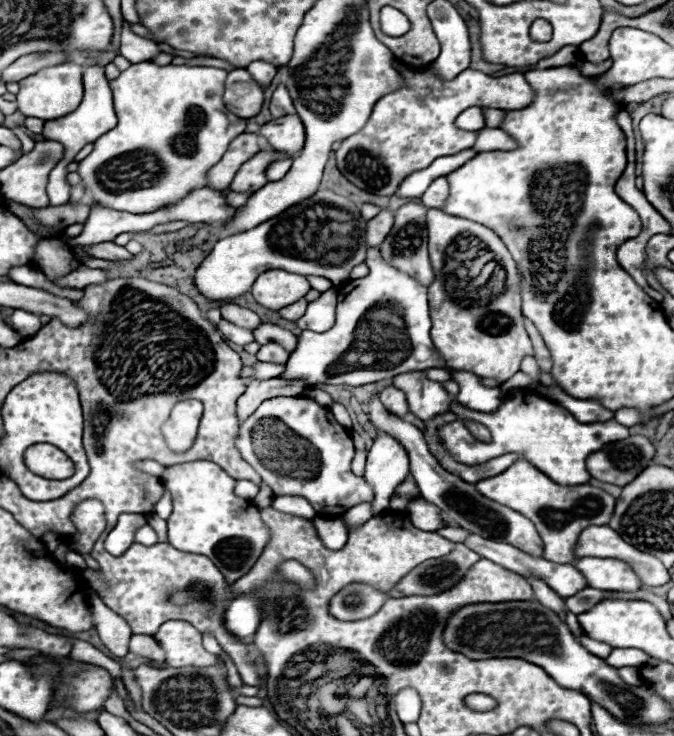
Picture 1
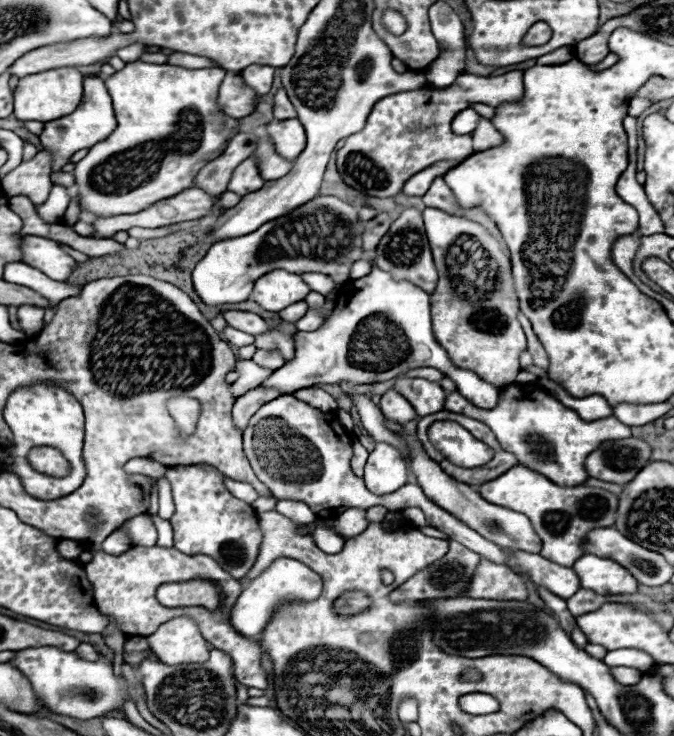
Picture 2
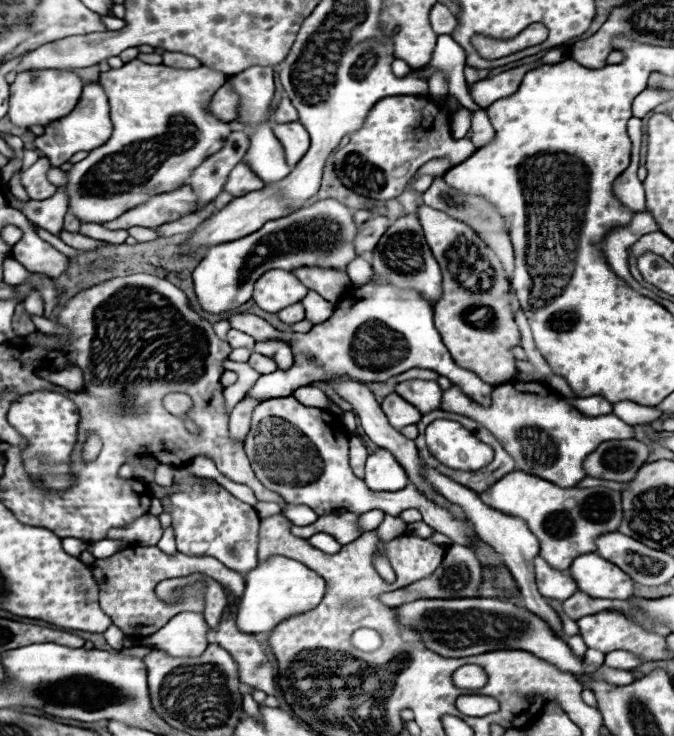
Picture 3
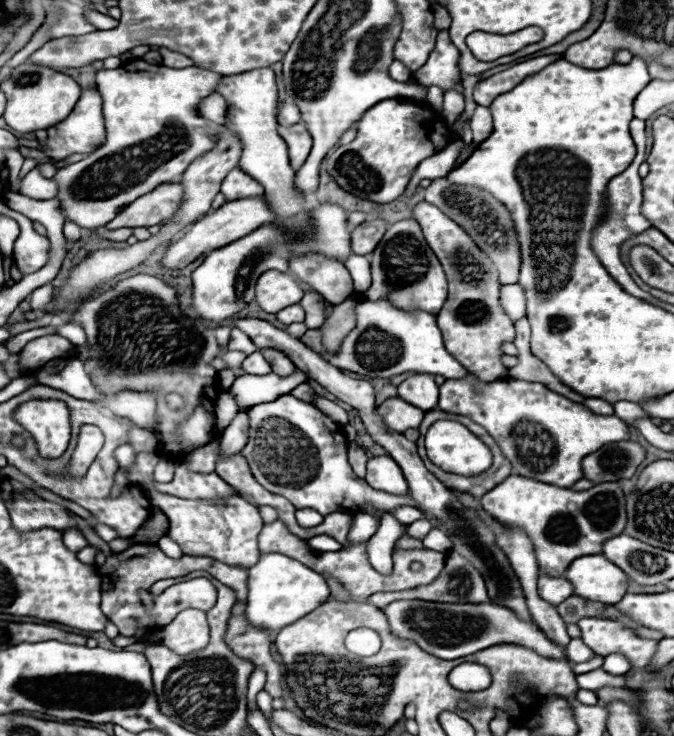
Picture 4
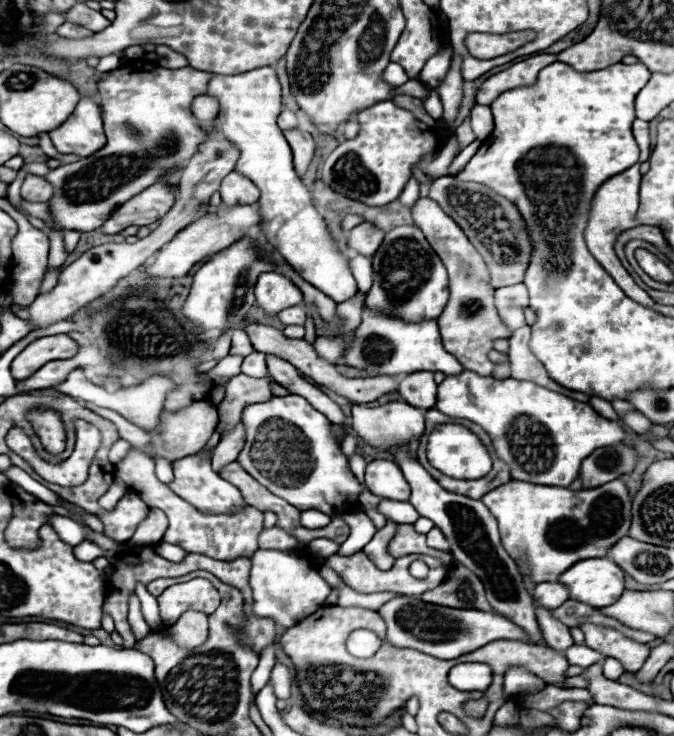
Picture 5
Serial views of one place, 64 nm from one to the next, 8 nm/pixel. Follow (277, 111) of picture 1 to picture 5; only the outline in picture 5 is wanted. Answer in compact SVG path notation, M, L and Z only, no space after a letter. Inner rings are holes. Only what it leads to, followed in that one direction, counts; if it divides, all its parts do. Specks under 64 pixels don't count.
M282 110L282 114L278 116L278 126L280 126L282 130L294 130L294 128L298 128L296 114L290 112L290 110Z

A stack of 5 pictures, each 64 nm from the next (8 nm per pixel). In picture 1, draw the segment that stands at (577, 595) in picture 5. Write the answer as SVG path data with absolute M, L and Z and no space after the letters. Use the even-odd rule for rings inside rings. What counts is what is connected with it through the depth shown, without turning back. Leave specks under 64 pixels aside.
M580 558L574 566L584 574L590 588L612 592L636 592L642 582L636 572L616 558Z

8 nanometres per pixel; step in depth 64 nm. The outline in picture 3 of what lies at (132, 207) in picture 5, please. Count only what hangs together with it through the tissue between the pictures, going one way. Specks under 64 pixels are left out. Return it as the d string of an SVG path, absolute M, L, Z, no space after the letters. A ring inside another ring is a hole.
M180 186L172 192L156 194L154 198L148 198L146 202L130 208L122 216L118 216L112 222L106 222L104 228L108 230L120 230L120 228L132 228L132 226L144 226L144 228L156 228L166 222L178 220L184 214L194 212L196 196L190 190L190 186Z

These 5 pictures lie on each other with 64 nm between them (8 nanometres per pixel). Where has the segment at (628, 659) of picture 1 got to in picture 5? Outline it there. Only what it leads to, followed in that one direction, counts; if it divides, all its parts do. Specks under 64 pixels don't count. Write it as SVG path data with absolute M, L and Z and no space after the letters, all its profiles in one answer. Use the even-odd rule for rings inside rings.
M606 658L602 664L602 669L604 678L610 678L610 680L616 680L624 672L622 664L616 658Z

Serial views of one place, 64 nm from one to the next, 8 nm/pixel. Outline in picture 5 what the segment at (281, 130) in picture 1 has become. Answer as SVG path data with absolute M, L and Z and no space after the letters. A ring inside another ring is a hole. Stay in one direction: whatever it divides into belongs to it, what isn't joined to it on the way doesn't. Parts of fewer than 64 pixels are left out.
M300 128L296 130L284 130L284 136L292 148L292 154L294 154L294 168L298 172L298 176L306 174L310 162L314 160L314 150L316 150L316 144L312 140L312 136Z

